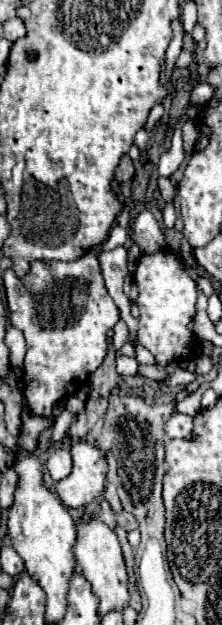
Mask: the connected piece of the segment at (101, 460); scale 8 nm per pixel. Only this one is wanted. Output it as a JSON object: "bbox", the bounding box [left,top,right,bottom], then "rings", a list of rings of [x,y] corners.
{"bbox":[56,439,108,509],"rings":[[[72,439],[72,473],[56,485],[56,493],[66,507],[82,509],[104,493],[108,463],[106,455],[90,441]]]}

